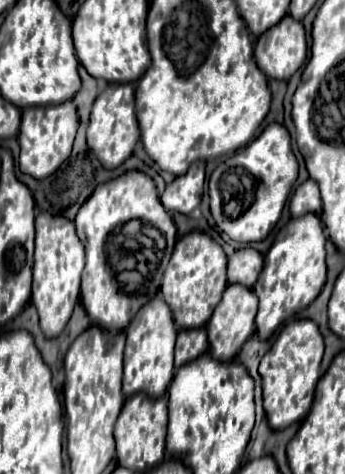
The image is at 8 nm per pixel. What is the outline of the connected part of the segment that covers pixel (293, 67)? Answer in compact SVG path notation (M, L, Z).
M285 16L277 26L259 36L255 62L267 78L289 80L307 60L307 42L301 22Z

